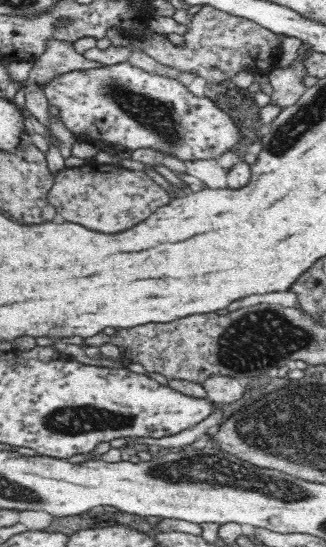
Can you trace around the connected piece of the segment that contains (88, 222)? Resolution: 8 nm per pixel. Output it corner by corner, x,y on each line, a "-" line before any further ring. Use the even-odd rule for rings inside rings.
94,161
65,167
57,172
47,200
68,223
76,223
100,233
118,233
142,223
159,207
168,205
172,197
144,170
128,170
116,164

